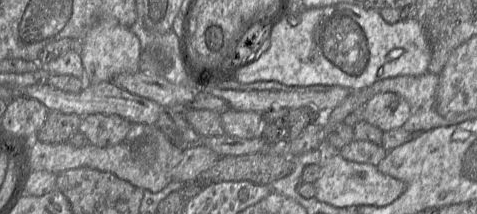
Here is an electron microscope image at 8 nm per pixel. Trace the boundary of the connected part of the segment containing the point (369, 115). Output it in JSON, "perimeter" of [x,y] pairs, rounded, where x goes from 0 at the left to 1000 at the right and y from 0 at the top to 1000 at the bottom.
{"perimeter":[[[830,435],[788,439],[763,505],[763,561],[803,617],[841,598],[862,533],[853,472]]]}

